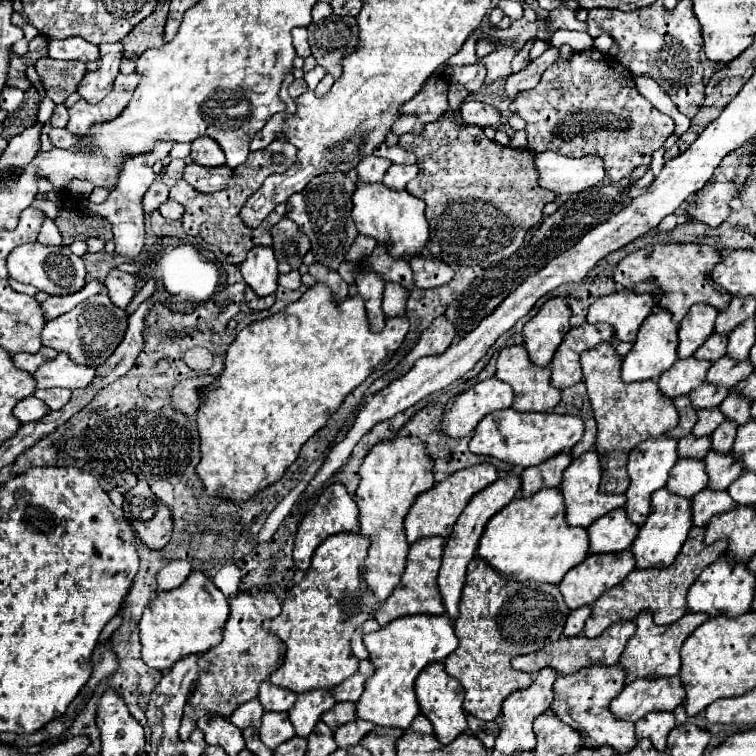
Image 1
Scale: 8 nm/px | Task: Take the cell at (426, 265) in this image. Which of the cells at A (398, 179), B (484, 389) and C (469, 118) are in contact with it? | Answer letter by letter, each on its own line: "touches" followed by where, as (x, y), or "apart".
A: apart
B: apart
C: apart

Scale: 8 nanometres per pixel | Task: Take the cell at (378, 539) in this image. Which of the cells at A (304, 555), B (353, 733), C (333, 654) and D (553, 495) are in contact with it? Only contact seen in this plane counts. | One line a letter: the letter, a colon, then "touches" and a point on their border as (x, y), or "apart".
A: touches (357, 513)
B: apart
C: touches (364, 567)
D: apart

